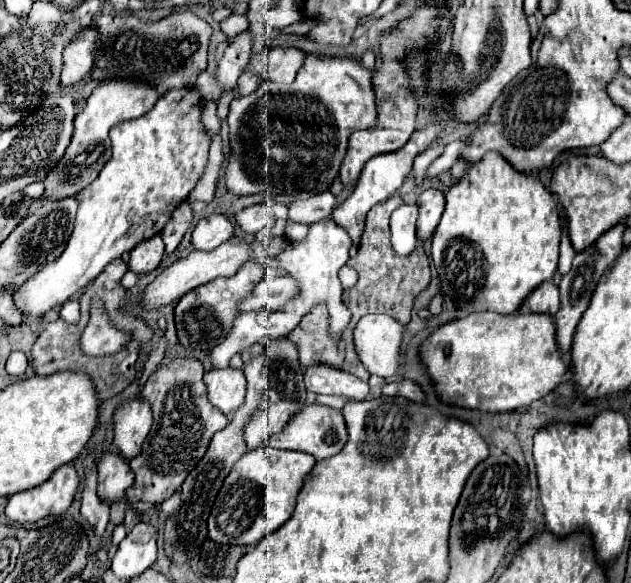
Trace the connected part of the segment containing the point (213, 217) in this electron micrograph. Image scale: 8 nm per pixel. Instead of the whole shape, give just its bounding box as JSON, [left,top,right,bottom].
[192,214,234,250]

